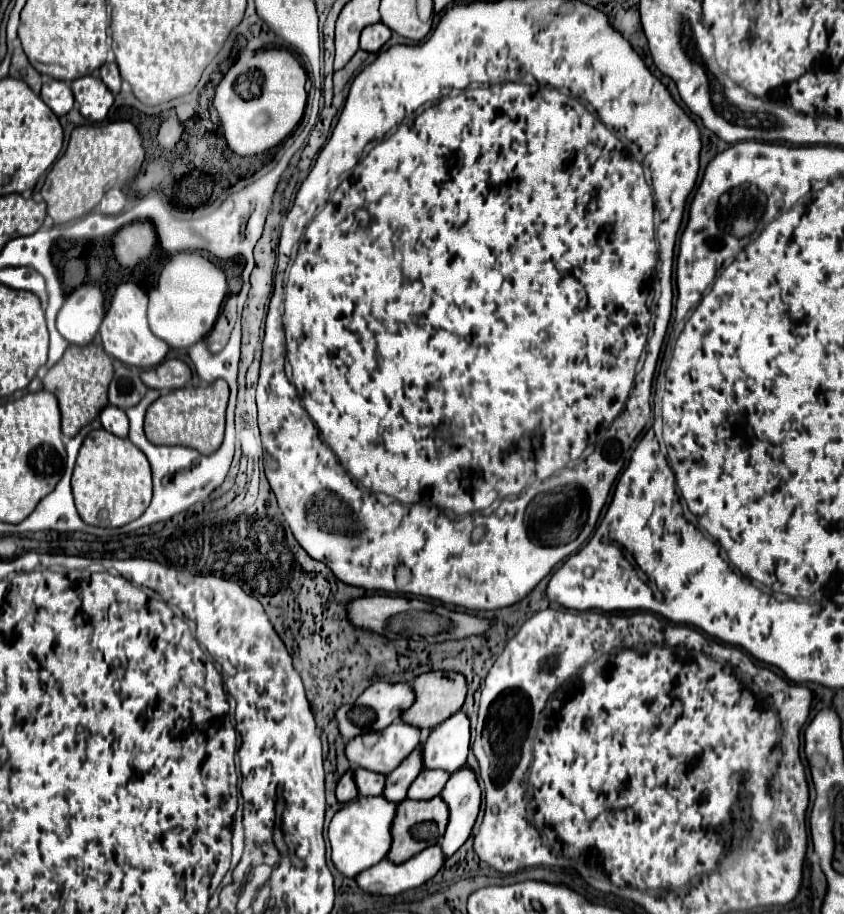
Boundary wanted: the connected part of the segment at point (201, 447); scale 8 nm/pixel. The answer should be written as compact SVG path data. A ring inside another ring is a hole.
M223 379L213 381L207 387L177 389L161 395L151 403L145 415L145 435L157 445L185 445L197 449L203 455L211 455L223 441L225 431L225 407L229 399L229 387Z

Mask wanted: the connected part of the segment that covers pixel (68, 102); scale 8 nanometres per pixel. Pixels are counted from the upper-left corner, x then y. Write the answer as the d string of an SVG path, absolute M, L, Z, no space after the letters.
M47 79L41 89L41 99L51 107L51 111L61 117L73 107L73 93L69 83L59 79Z

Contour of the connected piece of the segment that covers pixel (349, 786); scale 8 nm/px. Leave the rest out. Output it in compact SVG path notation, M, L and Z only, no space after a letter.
M345 773L337 785L337 801L339 803L349 803L357 797L357 787L355 787L355 781L353 781L353 775L351 773Z

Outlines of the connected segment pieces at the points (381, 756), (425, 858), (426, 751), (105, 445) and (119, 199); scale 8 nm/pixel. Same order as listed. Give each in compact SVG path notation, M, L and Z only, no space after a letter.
M397 721L381 731L381 739L371 749L363 747L361 737L347 741L345 755L353 769L363 767L369 771L377 771L389 775L413 749L421 743L421 731L413 725Z
M433 845L401 865L383 859L377 865L361 871L355 881L361 889L373 895L399 895L429 881L441 869L443 861L445 857L441 855L441 847Z
M455 713L441 725L429 731L421 745L423 769L443 769L455 773L467 761L469 753L469 719L465 713Z
M95 429L79 449L71 487L77 511L85 523L107 527L109 521L109 527L123 527L141 517L151 503L151 467L147 457L127 437Z
M111 189L105 193L105 197L99 203L99 211L105 215L117 215L125 207L125 195L121 189Z

